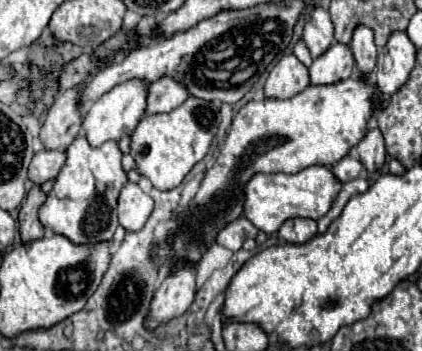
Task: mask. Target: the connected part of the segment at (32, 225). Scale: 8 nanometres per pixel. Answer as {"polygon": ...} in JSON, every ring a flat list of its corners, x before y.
{"polygon":[[33,186,27,192,27,198,19,210,19,234,21,234,21,242,31,242,31,240,39,240,45,234,45,228,41,226,39,218,37,218,37,210,39,206,45,202,45,194,39,190,39,186]]}

